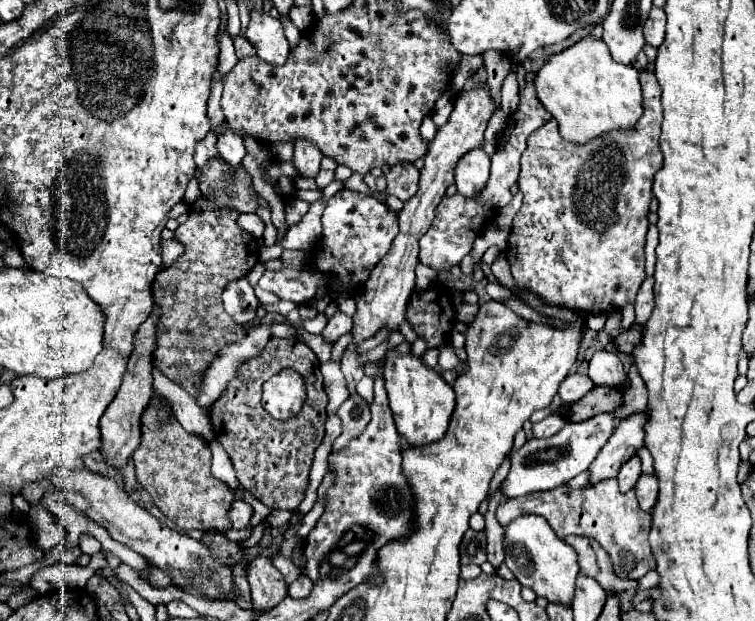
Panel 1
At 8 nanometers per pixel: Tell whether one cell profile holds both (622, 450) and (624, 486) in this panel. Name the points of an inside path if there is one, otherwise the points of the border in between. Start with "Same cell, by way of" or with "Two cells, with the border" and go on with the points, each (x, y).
Two cells, with the border (617, 478), (617, 475), (619, 474), (621, 467), (631, 457), (634, 457), (636, 454)

